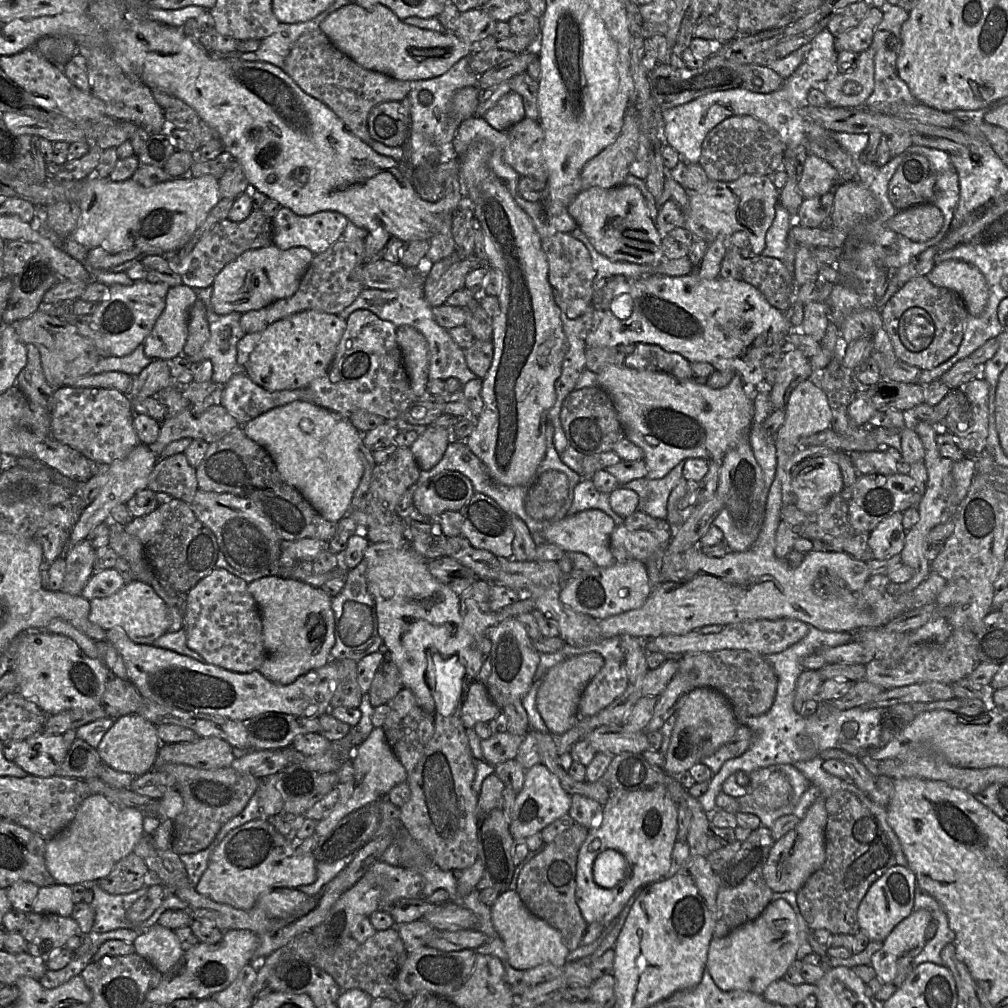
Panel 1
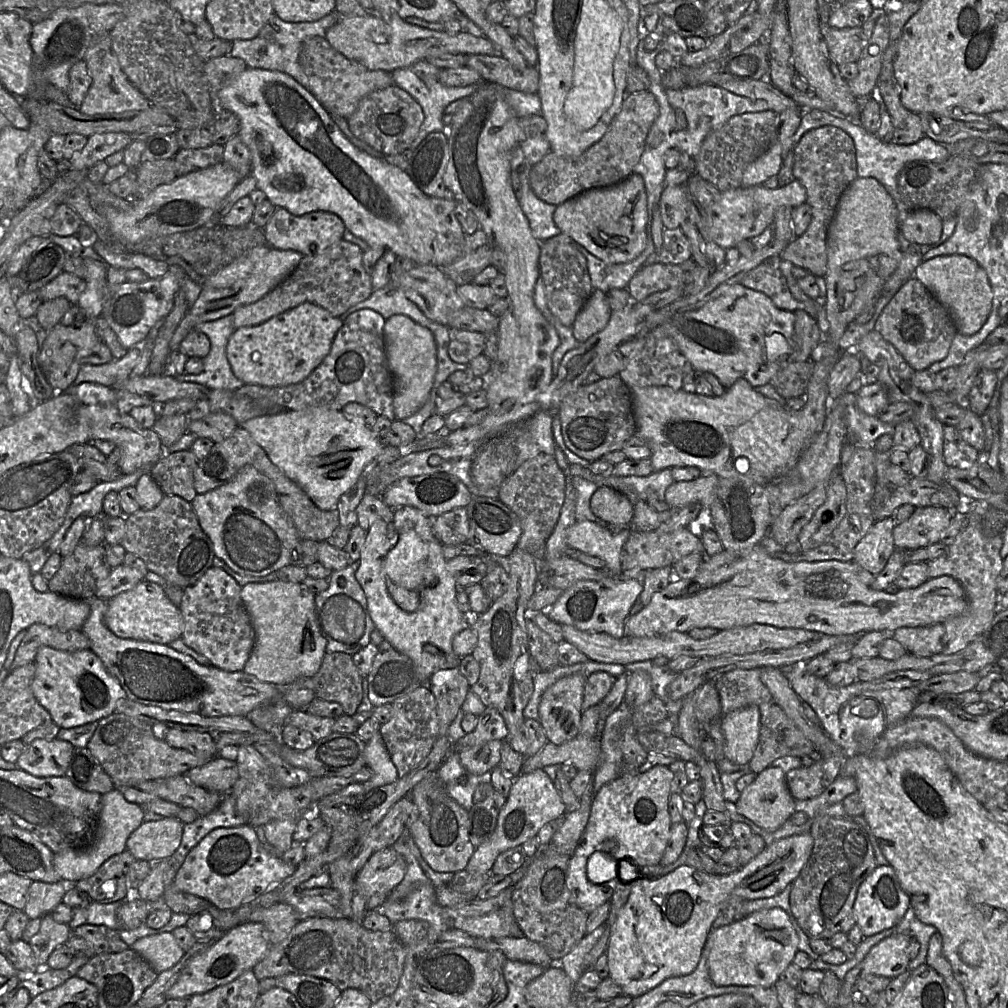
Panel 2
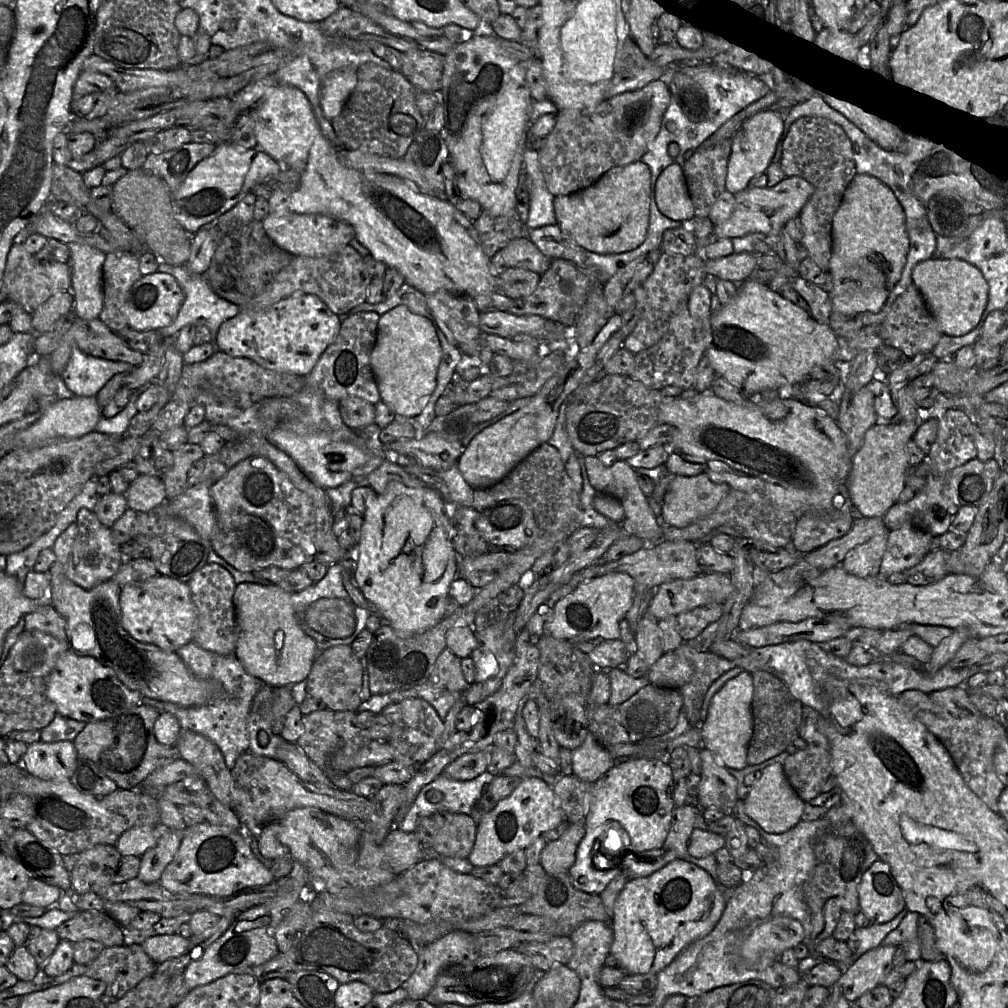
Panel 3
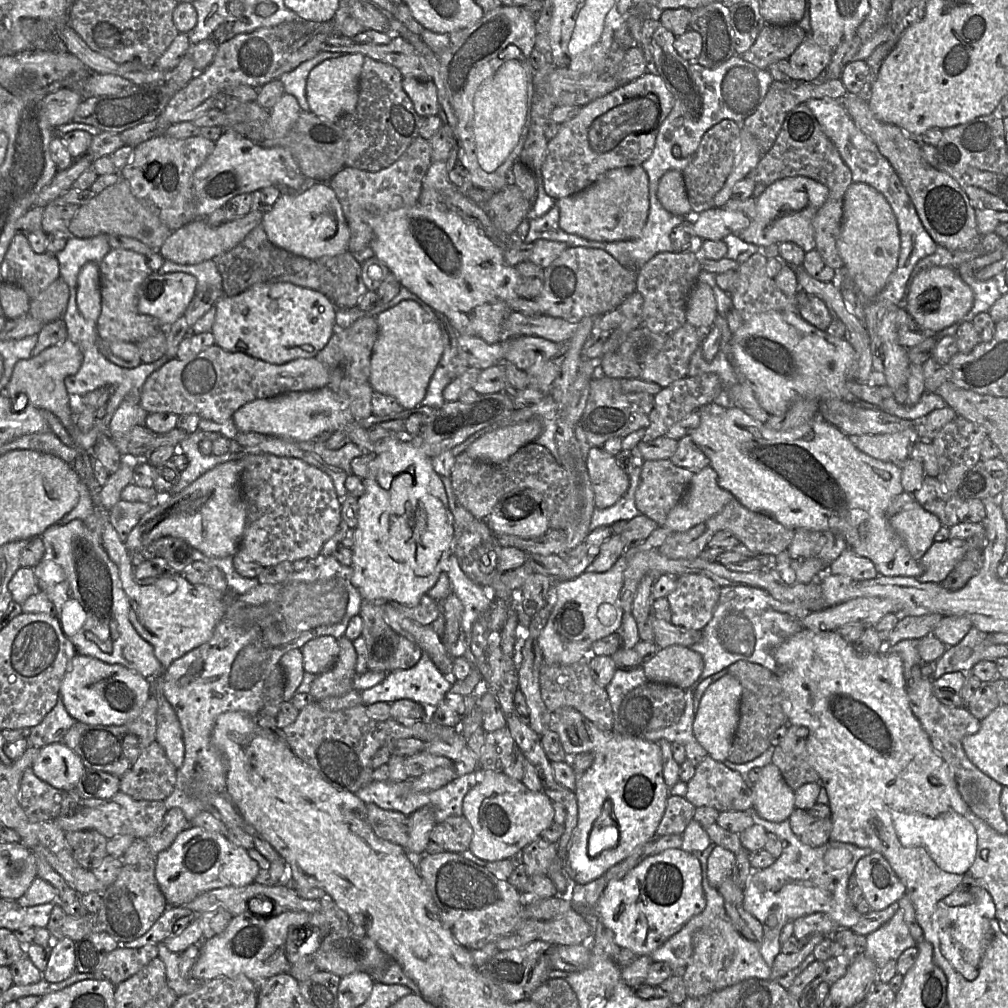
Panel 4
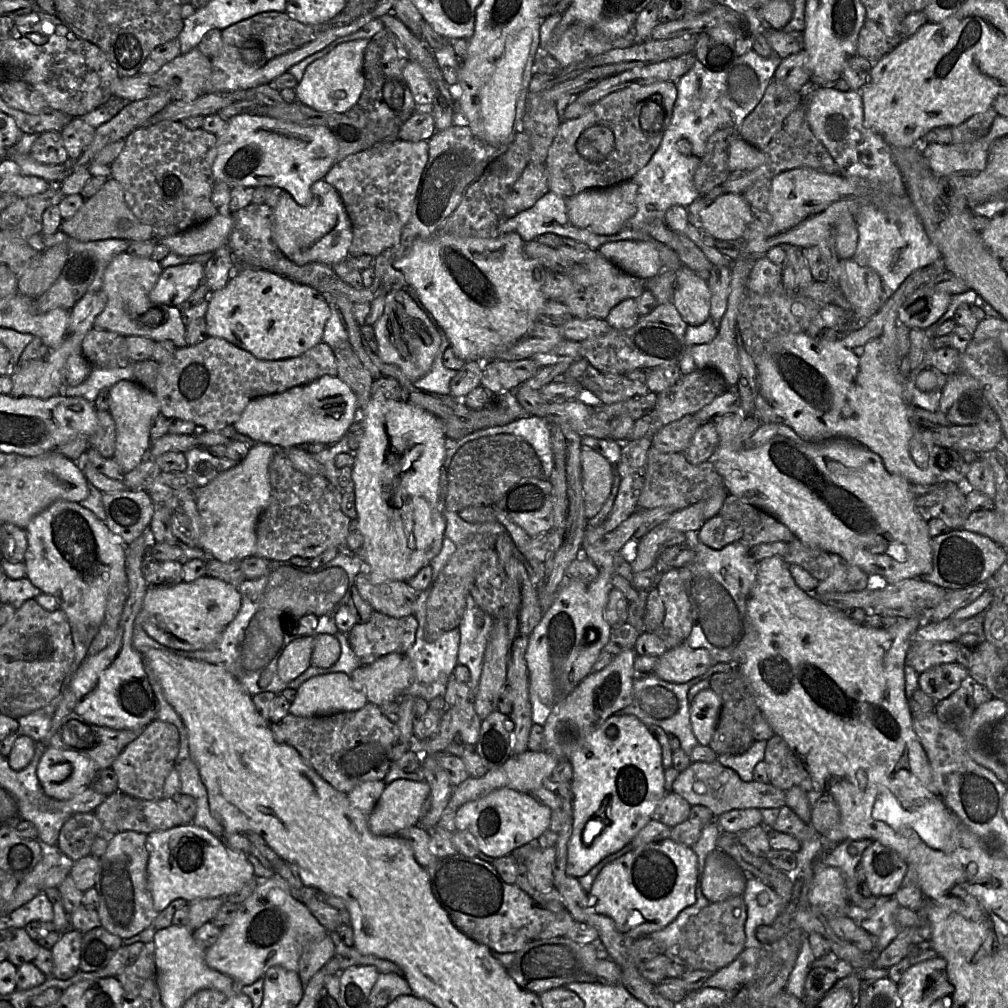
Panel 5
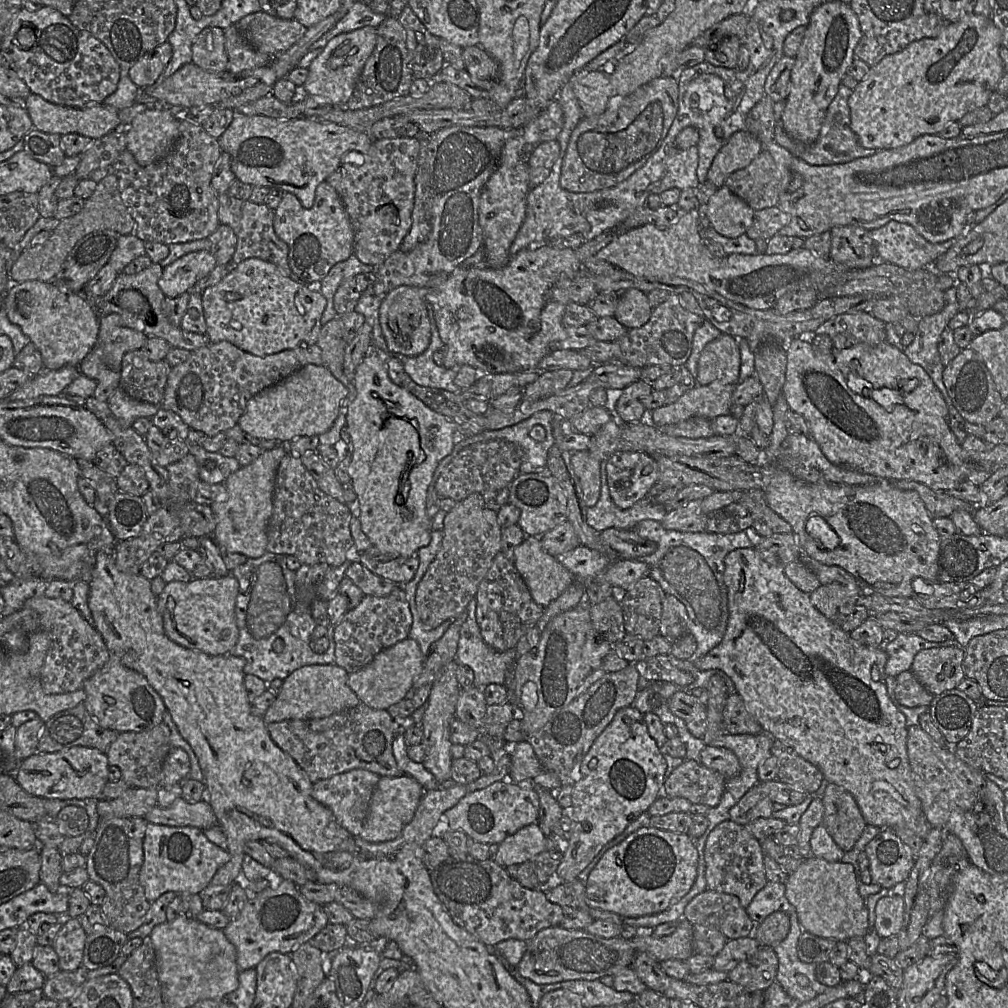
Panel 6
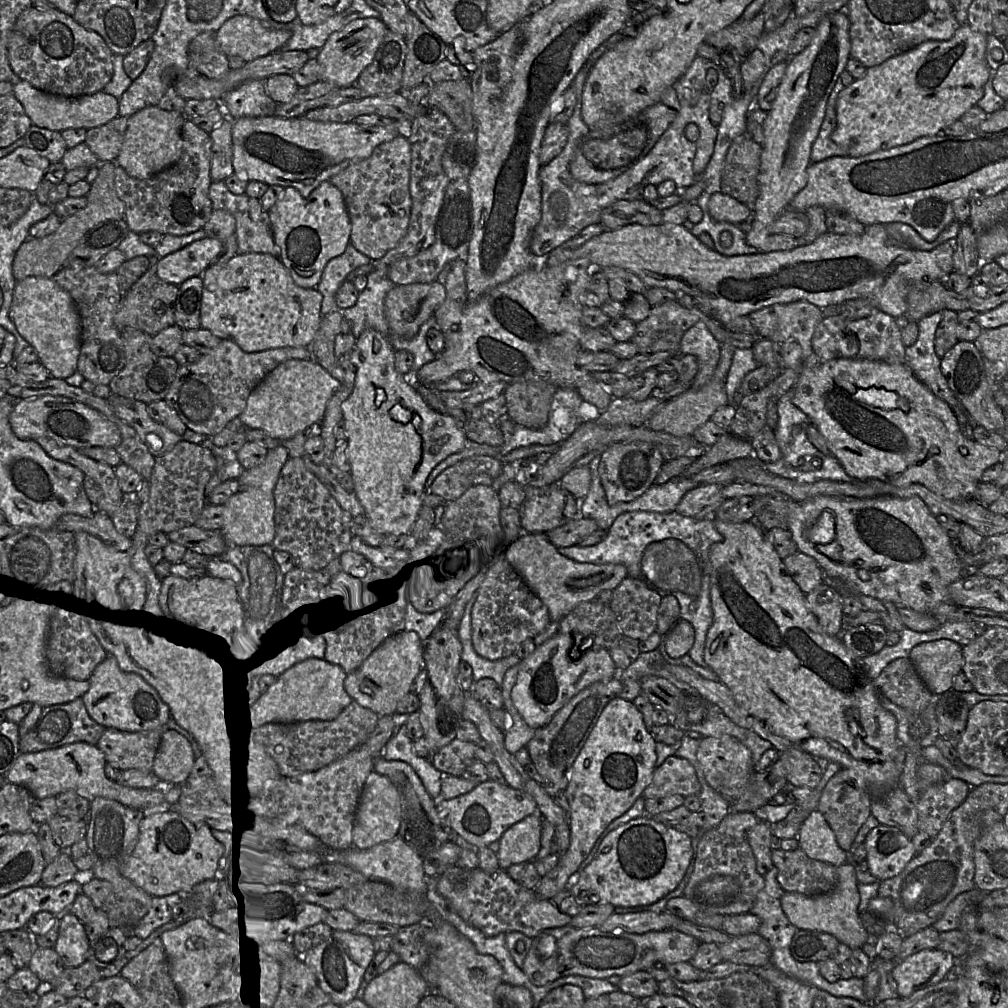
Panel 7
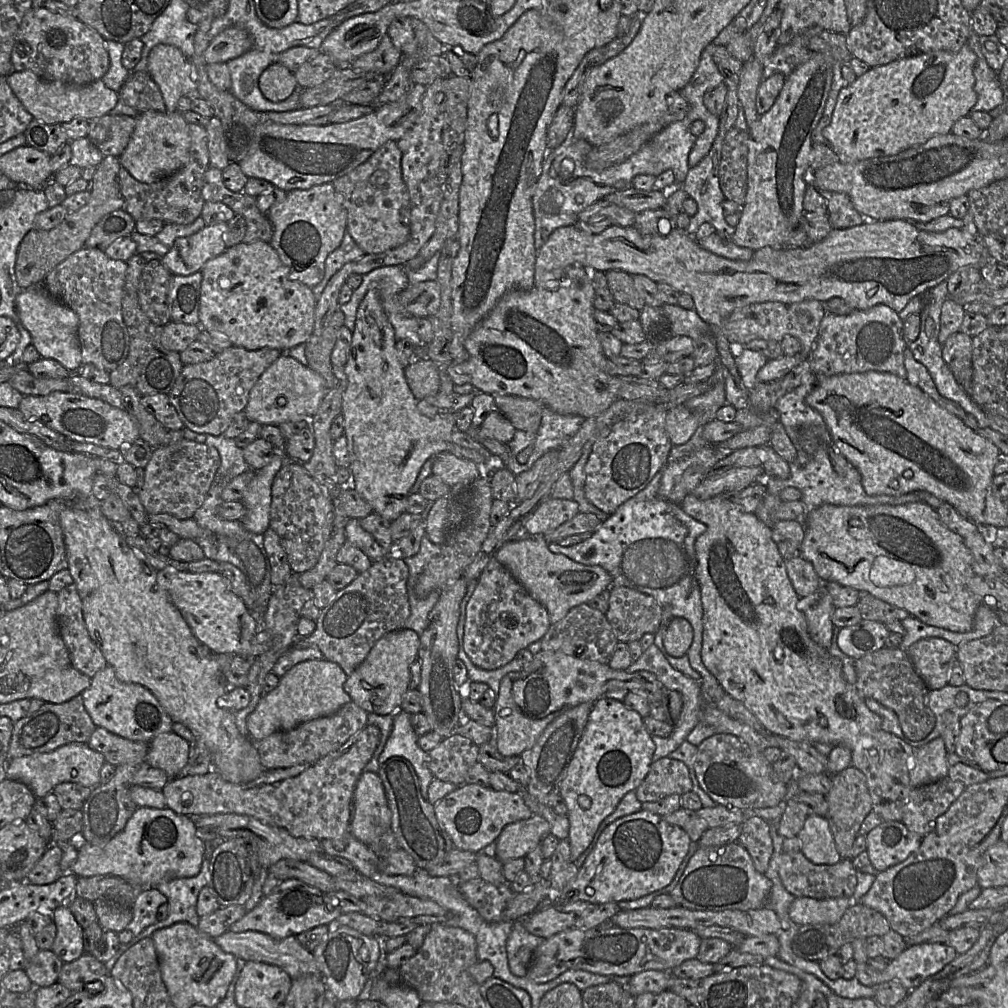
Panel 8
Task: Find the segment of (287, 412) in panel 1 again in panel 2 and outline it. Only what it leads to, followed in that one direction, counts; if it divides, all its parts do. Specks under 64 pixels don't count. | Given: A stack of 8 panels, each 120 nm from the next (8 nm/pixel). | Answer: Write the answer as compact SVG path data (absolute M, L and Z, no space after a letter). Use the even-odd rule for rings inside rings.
M306 407L255 417L240 427L264 449L271 462L298 484L314 504L324 511L337 509L341 496L356 483L364 468L376 459L387 445L373 434L371 427L349 418L341 410L326 407Z

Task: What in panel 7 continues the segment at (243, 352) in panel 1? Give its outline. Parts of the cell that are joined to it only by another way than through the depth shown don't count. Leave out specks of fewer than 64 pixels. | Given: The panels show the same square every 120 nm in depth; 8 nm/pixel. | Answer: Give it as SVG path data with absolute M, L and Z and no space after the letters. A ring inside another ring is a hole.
M237 253L224 264L210 264L201 277L201 328L209 330L221 340L232 340L244 352L253 353L280 347L306 347L319 328L322 319L322 294L316 288L296 285L279 257L267 253Z

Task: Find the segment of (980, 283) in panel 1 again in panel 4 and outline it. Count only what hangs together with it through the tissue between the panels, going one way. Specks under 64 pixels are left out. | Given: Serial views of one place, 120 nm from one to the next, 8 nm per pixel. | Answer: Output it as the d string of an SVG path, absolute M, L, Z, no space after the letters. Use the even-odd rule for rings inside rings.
M933 266L915 275L902 307L920 329L939 332L966 316L973 303L973 290L963 281L957 269L947 266Z

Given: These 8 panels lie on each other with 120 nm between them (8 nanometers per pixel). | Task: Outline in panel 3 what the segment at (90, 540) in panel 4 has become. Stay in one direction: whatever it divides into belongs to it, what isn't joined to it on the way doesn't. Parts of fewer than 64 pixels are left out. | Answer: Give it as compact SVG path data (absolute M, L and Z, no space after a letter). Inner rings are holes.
M72 523L56 539L51 548L55 554L55 562L48 571L47 599L66 621L70 650L79 655L94 657L112 669L126 687L140 692L143 697L184 707L201 706L228 698L229 695L221 683L193 675L176 652L168 652L156 645L139 642L128 634L121 625L121 587L114 579L87 590L66 577L66 563L77 534L77 524Z

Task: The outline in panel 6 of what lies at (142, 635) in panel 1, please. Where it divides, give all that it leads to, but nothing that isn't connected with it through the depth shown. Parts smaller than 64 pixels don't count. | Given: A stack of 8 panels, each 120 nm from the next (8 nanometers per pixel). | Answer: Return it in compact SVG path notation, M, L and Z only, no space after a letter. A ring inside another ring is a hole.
M231 574L166 583L157 597L157 608L162 617L164 633L169 639L186 648L209 655L230 654L239 637L235 619L238 590L238 581Z

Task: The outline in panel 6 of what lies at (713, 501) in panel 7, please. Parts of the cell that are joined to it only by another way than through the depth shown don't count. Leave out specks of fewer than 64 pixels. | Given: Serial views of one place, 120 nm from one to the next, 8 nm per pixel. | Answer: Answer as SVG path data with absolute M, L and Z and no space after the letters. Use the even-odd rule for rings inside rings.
M693 500L686 506L671 510L661 521L667 530L680 532L705 531L708 516L701 512L701 500Z

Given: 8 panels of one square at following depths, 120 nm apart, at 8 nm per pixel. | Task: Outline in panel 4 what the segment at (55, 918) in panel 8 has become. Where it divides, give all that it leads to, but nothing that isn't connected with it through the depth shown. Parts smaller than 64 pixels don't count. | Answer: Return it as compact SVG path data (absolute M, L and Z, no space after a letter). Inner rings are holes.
M62 938L52 943L52 950L43 977L52 983L61 982L76 971L76 943L70 938Z

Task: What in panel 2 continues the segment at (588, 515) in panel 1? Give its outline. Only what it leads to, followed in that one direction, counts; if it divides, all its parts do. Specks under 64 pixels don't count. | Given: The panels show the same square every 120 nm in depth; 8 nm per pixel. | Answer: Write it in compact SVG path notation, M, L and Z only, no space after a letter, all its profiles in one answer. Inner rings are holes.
M584 520L576 521L569 528L566 541L570 548L601 558L606 570L620 575L622 548L630 534L629 529L613 534L595 522Z

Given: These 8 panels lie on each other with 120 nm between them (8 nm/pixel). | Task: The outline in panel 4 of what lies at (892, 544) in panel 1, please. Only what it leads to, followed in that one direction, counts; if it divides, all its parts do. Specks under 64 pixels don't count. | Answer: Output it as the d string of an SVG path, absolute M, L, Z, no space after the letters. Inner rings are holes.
M848 547L827 567L826 572L845 575L855 580L872 579L878 575L870 559L858 555Z

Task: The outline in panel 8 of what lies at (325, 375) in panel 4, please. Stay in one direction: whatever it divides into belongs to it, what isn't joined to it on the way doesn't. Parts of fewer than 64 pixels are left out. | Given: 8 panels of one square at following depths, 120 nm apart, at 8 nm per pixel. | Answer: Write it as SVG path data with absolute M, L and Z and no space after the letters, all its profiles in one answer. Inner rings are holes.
M231 346L209 361L184 366L168 393L169 402L187 429L196 433L220 436L229 427L233 417L244 411L250 391L260 376L283 353L285 352L275 348L250 351Z

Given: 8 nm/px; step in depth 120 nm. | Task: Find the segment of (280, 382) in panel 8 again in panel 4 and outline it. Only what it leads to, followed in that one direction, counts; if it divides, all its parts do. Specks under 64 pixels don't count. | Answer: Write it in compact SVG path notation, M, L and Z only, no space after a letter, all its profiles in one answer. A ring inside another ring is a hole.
M328 386L312 390L288 392L269 399L253 400L240 407L232 416L240 432L260 433L290 441L306 442L324 433L339 430L348 432L350 442L361 450L374 453L376 443L369 439L367 430L353 418L349 409Z

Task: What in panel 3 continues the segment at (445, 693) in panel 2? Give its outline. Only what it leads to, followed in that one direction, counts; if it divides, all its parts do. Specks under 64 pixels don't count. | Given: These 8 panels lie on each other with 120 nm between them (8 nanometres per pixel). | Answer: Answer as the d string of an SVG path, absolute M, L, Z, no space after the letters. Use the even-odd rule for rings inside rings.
M448 648L437 657L428 681L436 687L460 693L469 686L461 670L461 658Z

